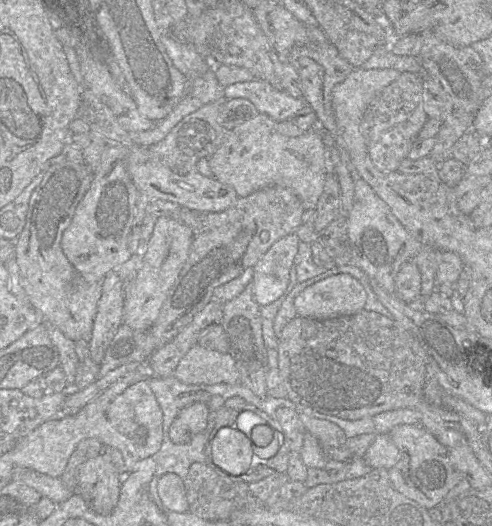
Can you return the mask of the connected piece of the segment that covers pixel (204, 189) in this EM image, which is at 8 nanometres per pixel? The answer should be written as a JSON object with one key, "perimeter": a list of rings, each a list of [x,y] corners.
{"perimeter":[[[221,102],[209,103],[195,112],[184,117],[172,131],[161,141],[148,145],[128,145],[126,167],[136,188],[148,199],[156,199],[177,203],[190,210],[200,213],[221,212],[232,207],[239,196],[235,189],[217,180],[215,177],[205,177],[197,170],[197,163],[202,158],[210,158],[221,145],[226,130],[219,122],[219,109]]]}

